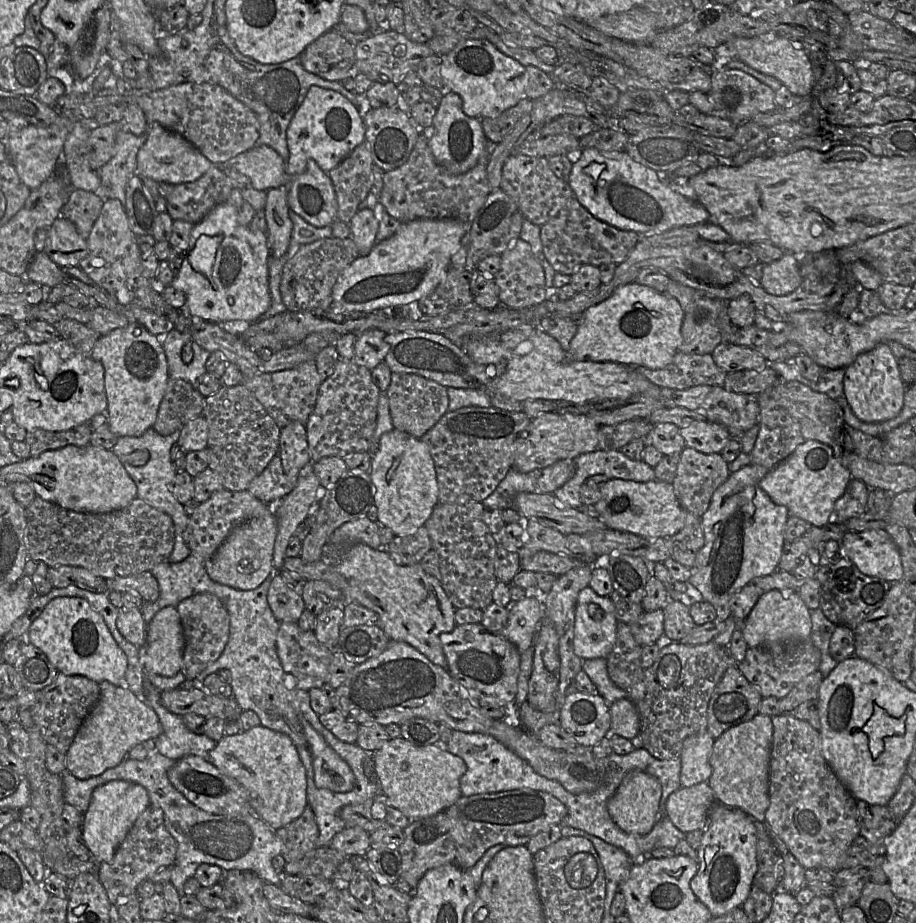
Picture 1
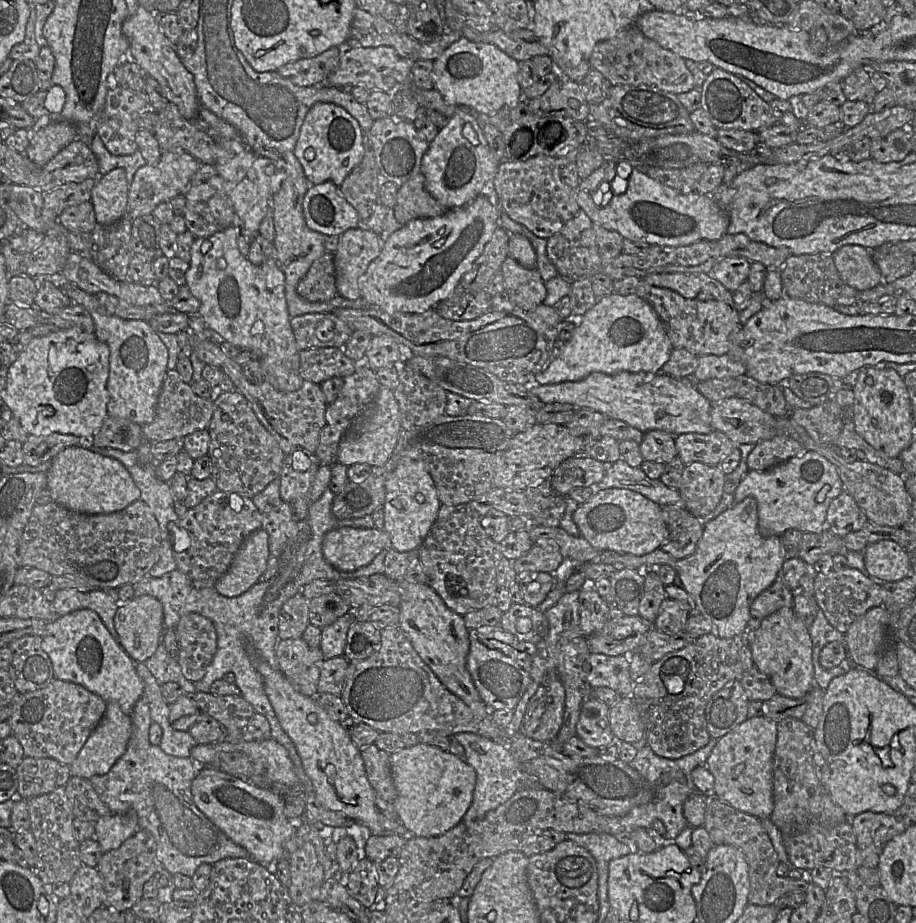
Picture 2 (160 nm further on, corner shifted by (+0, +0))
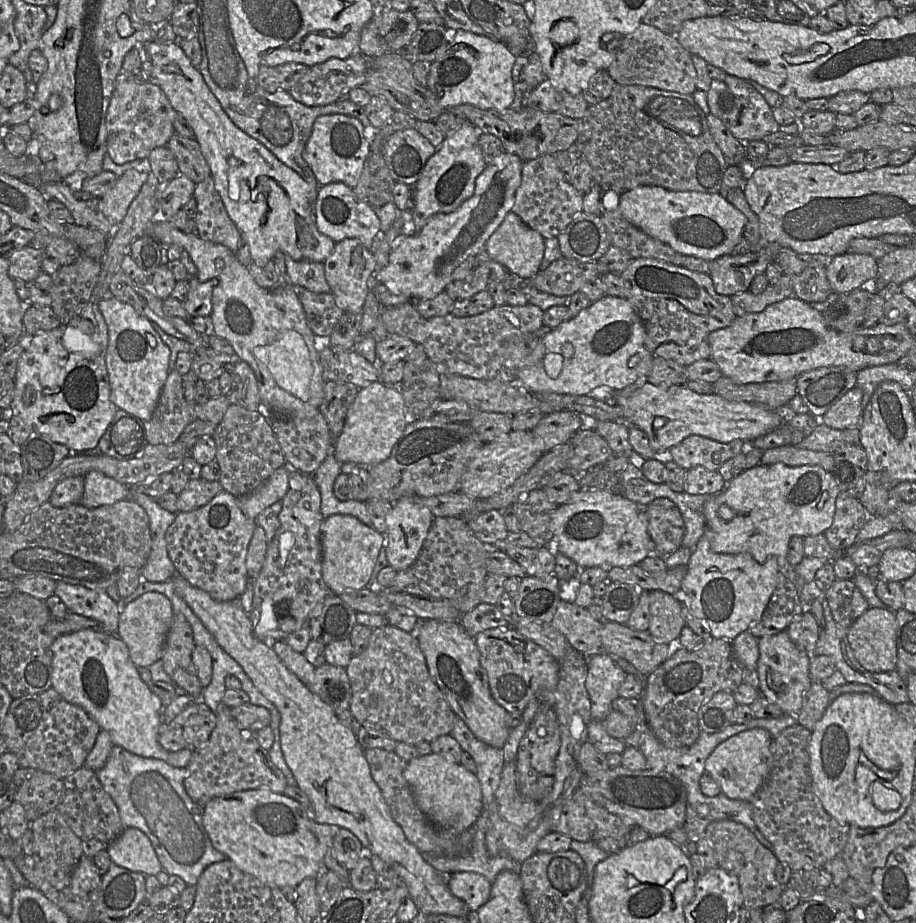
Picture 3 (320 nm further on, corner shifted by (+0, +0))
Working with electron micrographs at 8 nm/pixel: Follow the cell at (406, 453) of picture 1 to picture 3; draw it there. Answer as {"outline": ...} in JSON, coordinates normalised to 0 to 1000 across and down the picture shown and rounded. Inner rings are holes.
{"outline":[[[454,537],[433,542],[421,559],[424,612],[433,620],[451,613],[473,563],[471,554]]]}

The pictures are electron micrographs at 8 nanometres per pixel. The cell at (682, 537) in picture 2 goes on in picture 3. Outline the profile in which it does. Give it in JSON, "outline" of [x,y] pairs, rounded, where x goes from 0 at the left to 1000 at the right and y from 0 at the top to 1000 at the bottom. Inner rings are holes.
{"outline":[[[717,540],[702,550],[715,595],[726,602],[738,598],[745,592],[748,577],[747,563],[739,547],[729,540]]]}

